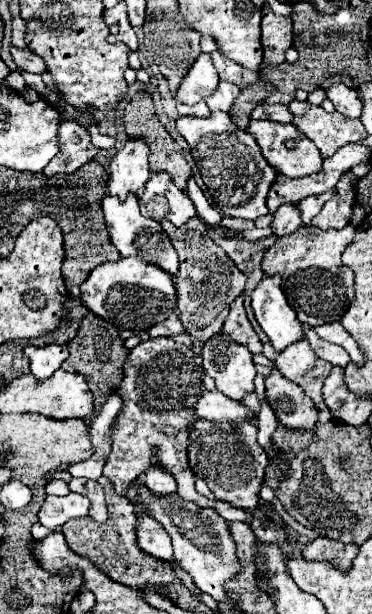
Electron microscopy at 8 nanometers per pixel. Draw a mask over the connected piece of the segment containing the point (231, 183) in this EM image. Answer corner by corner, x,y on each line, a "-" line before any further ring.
211,112
209,118
181,116
177,118
177,130
191,146
191,154
211,194
211,200
223,216
255,220
257,216
269,214
267,194
279,172
263,158
253,134
237,128
225,112

